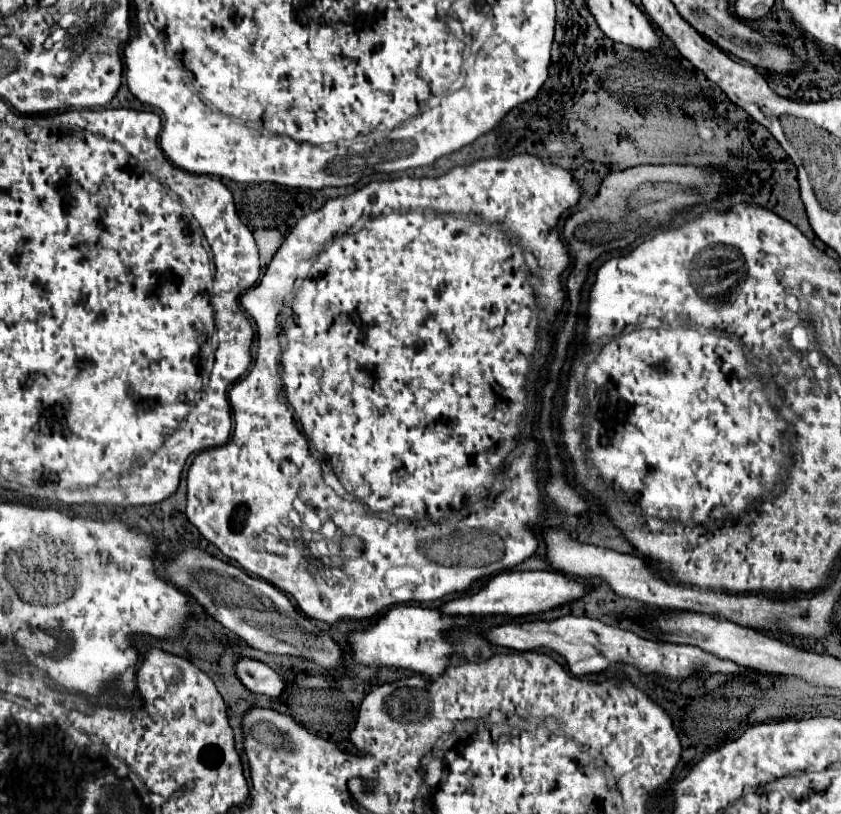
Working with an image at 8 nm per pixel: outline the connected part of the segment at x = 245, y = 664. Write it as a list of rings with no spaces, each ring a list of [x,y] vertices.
[[[241,659],[237,663],[237,675],[249,691],[261,693],[267,697],[279,697],[283,693],[283,689],[287,687],[285,679],[279,677],[269,665],[261,663],[261,661]]]

